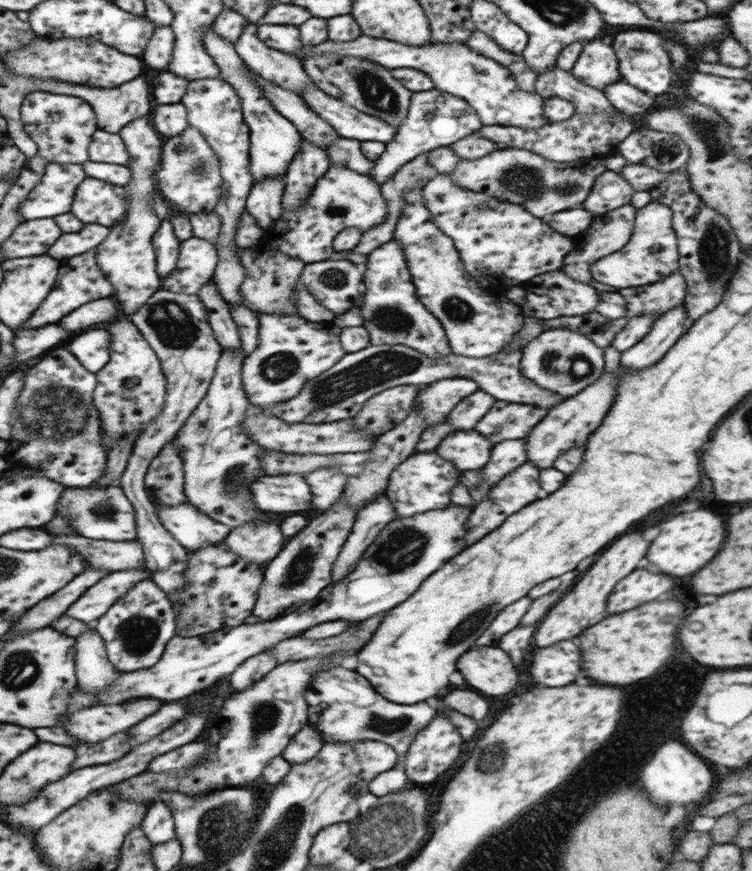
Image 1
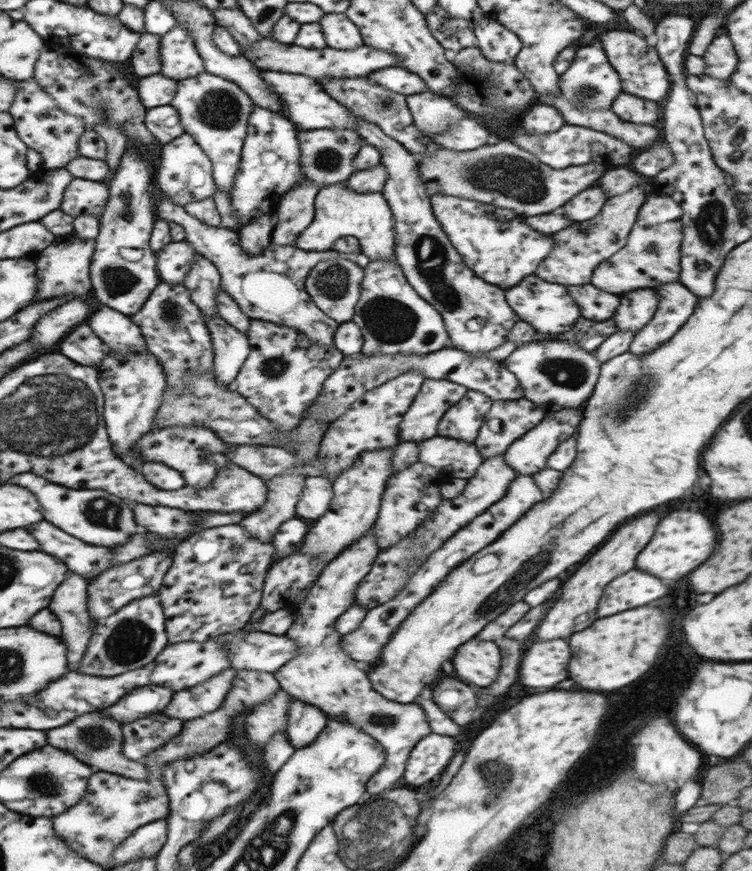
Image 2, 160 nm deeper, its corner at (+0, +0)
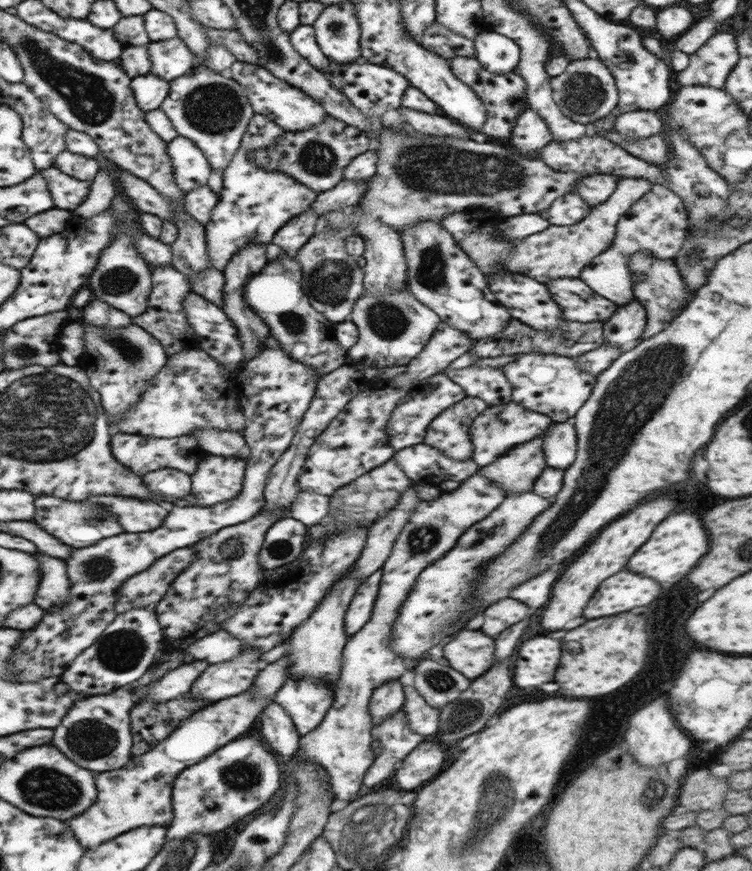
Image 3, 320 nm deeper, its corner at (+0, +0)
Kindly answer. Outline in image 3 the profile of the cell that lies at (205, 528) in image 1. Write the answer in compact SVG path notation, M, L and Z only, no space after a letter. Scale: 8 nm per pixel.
M100 495L87 498L92 504L103 504L117 518L124 532L148 532L158 528L168 516L164 506L152 500L126 498L126 496Z

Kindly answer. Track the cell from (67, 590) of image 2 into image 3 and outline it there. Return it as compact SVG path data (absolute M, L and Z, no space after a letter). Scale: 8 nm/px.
M34 554L34 558L40 562L42 578L40 578L40 586L36 589L33 603L44 611L60 608L69 597L71 587L66 563L44 554Z

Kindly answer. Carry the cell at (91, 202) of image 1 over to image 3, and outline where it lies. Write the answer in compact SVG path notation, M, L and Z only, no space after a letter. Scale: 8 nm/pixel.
M54 166L39 171L48 182L50 195L58 209L74 212L91 192L91 181L76 180Z

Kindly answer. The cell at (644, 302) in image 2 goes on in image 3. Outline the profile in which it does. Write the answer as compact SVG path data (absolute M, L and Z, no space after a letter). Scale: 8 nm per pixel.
M634 299L620 305L610 320L603 321L603 344L606 346L626 346L628 342L639 340L647 325L647 313L643 304Z

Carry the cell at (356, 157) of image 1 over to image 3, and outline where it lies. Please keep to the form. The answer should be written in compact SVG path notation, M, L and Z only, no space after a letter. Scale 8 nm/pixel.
M326 115L312 128L284 133L269 149L256 149L253 160L266 170L283 172L318 194L334 189L343 180L346 165L370 148L368 136L359 128Z

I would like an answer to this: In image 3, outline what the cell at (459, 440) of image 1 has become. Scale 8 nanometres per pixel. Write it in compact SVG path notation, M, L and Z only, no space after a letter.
M423 442L414 446L395 451L393 459L412 481L418 480L418 476L424 480L428 476L428 482L442 482L442 480L456 480L464 482L470 478L479 466L469 458L468 460L452 460L446 457L441 450L432 448Z

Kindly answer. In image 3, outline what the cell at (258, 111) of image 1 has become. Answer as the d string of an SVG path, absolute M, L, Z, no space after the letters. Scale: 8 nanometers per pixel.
M255 114L244 132L240 148L223 170L223 188L218 204L212 210L212 218L205 225L206 251L211 266L223 271L224 267L248 245L268 245L275 232L292 217L302 214L318 198L318 194L294 178L276 170L266 170L253 160L256 149L269 149L284 134L285 130L267 116Z

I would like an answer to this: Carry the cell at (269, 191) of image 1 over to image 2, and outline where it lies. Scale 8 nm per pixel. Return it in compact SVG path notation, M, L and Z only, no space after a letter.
M275 213L258 215L248 225L239 230L240 247L250 256L260 255L271 244L271 234L275 228Z

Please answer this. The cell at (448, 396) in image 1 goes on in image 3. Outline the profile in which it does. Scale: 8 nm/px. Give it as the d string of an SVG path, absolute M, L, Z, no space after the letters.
M444 373L428 377L415 390L410 389L407 395L403 396L397 402L397 406L392 409L392 414L389 416L385 426L389 445L395 451L399 451L422 443L424 436L426 436L428 425L432 420L453 404L460 402L466 395L465 390Z

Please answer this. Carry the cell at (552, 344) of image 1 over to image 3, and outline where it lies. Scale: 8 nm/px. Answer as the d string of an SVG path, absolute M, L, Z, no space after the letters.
M543 352L518 354L512 364L504 366L504 374L514 388L512 402L518 402L532 412L549 416L553 421L556 420L556 423L576 416L591 395L596 382L596 376L577 367L577 360L574 357Z

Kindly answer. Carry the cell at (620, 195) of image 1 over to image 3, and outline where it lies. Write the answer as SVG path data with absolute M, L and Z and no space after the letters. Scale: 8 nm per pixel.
M570 193L554 200L554 203L547 211L542 212L542 215L551 225L570 226L588 216L591 210L592 207L584 203L580 195Z

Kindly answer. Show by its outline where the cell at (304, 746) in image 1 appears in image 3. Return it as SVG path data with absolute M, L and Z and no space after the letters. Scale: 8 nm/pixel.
M312 678L286 679L272 702L283 706L290 714L300 736L320 725L335 696L332 688Z

